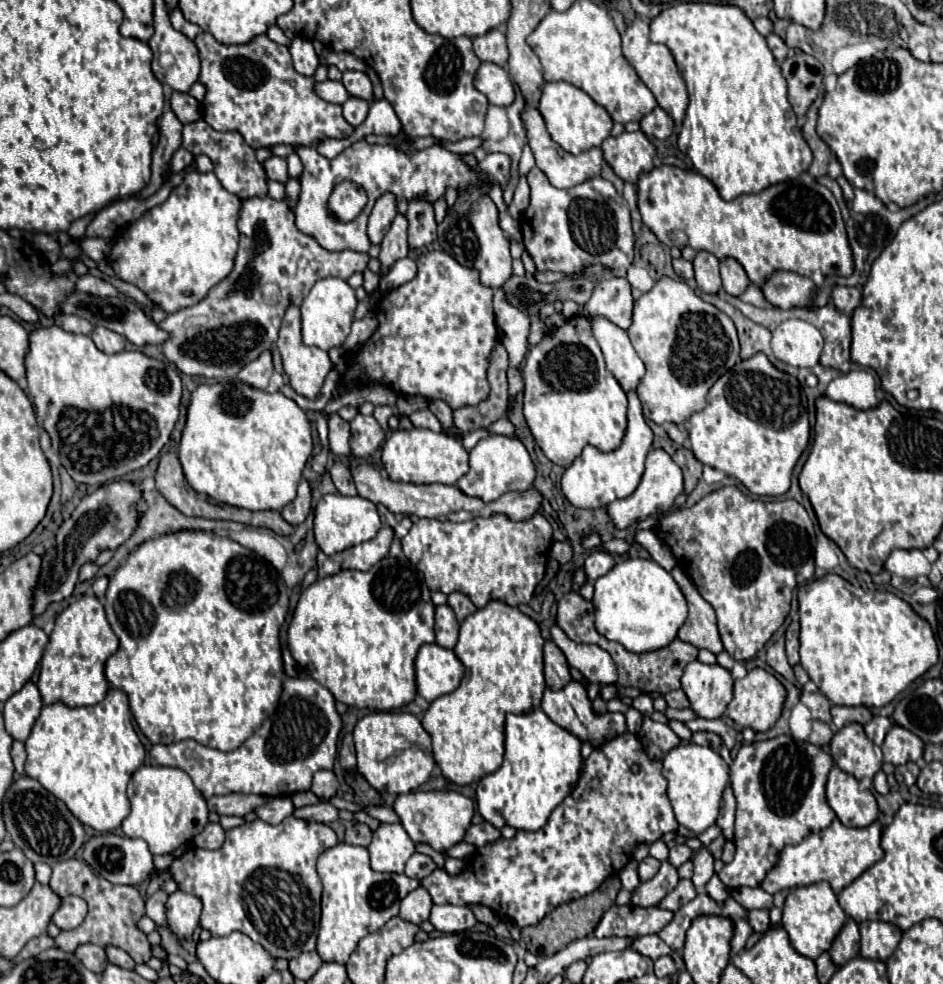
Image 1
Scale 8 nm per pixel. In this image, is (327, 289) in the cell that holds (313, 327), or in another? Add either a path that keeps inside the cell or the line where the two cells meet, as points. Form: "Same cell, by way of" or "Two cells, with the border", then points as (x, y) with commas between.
Same cell, by way of (314, 326)

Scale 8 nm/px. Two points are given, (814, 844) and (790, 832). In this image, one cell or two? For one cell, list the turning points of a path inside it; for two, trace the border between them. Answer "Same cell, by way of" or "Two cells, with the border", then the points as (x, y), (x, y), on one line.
Two cells, with the border (761, 887), (768, 872), (778, 864), (778, 858), (786, 846), (799, 844), (806, 836), (820, 833), (828, 828), (837, 817)

